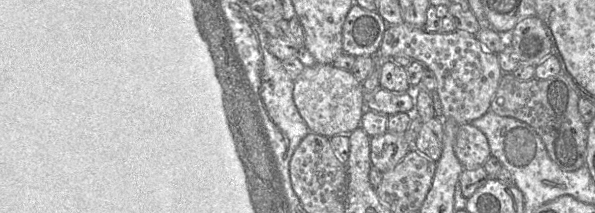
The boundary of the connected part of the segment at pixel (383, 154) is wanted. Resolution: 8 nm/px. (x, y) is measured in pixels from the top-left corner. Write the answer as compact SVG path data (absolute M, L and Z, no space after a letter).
M386 132L382 135L371 137L370 158L372 167L382 173L393 169L406 154L414 149L404 137L404 134Z

